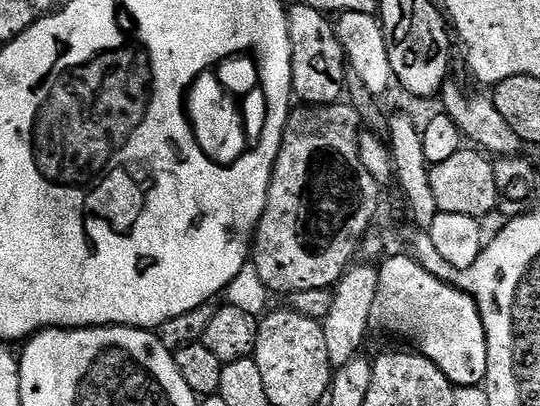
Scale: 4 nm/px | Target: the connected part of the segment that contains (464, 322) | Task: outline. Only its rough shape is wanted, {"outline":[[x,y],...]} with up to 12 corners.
{"outline":[[405,254],[380,263],[370,327],[481,386],[477,301]]}

